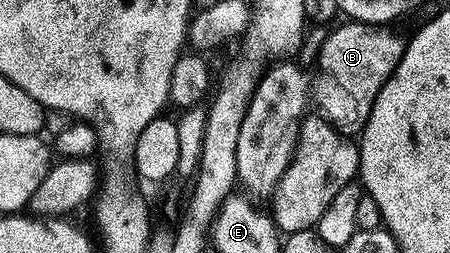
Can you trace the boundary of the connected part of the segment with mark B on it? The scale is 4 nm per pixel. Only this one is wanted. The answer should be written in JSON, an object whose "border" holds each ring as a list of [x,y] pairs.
{"border":[[[347,21],[346,24],[334,29],[324,40],[319,52],[318,62],[321,68],[332,76],[335,84],[343,92],[318,92],[312,96],[313,103],[317,104],[317,111],[342,135],[356,136],[361,133],[367,122],[368,114],[376,100],[376,94],[383,88],[400,58],[405,52],[405,41],[400,40],[389,27],[383,25],[364,24],[358,21]]]}

